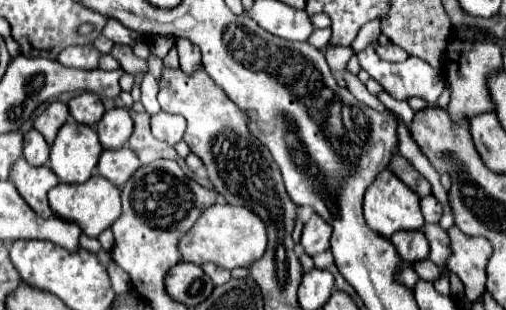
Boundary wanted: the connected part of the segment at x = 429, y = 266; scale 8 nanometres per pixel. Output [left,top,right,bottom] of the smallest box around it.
[413,259,441,283]

